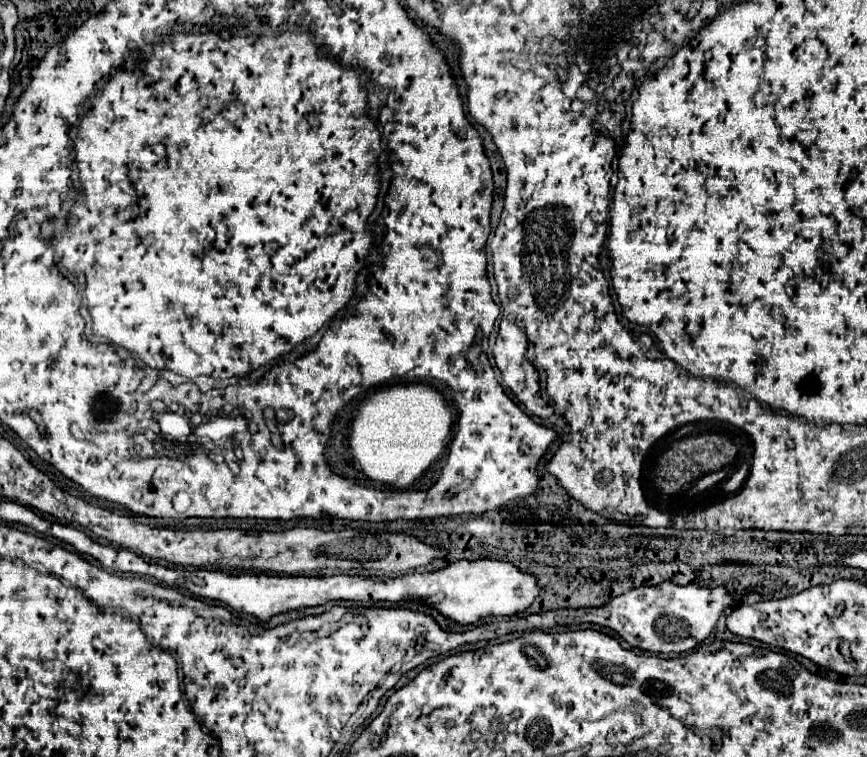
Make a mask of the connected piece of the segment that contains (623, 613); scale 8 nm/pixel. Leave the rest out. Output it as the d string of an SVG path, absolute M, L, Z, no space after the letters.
M661 582L657 586L629 590L613 598L613 604L609 606L589 608L589 622L615 630L633 648L663 654L683 654L693 650L711 634L723 608L729 604L731 596L723 586L701 588L697 584L679 586L675 582Z

